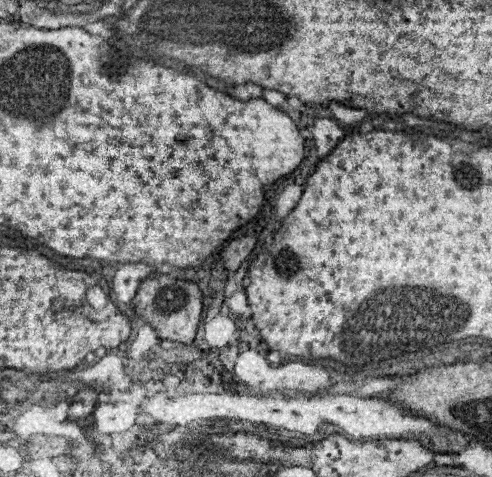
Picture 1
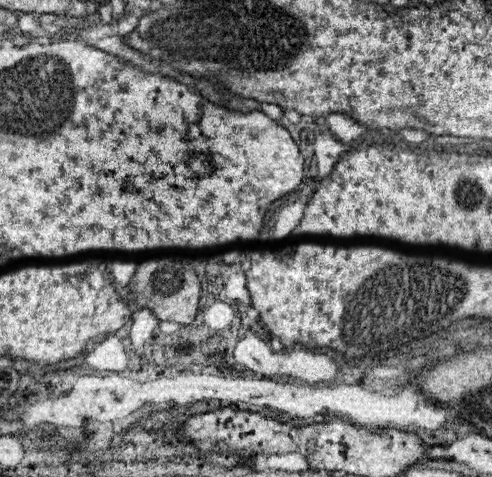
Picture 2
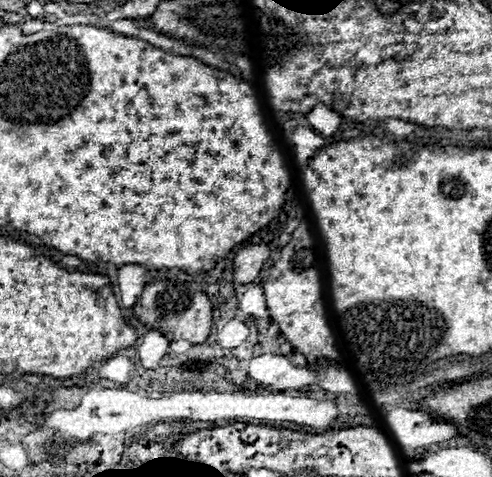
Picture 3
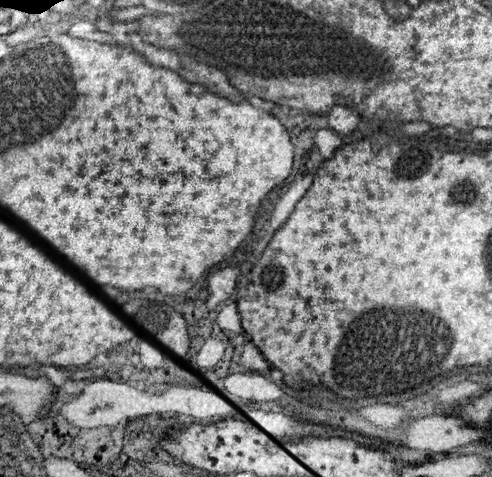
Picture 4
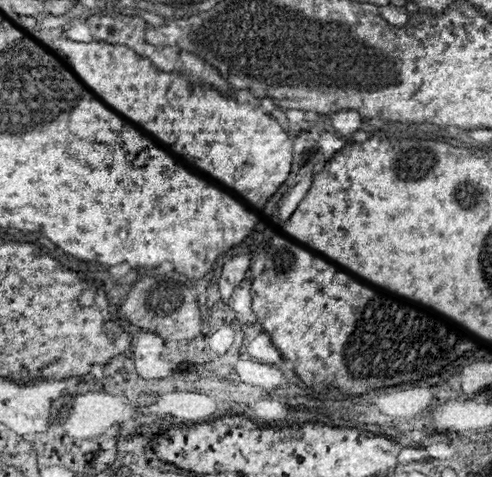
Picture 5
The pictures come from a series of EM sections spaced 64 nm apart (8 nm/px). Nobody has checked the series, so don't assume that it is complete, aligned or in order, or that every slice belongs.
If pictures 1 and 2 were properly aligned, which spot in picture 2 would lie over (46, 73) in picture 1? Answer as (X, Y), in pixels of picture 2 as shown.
(46, 86)

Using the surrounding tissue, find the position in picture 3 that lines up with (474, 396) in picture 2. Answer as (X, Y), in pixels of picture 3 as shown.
(458, 412)

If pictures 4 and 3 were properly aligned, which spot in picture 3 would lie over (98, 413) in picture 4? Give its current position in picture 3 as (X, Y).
(97, 423)

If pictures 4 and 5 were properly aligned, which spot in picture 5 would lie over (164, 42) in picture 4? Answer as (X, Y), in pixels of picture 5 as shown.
(164, 43)

